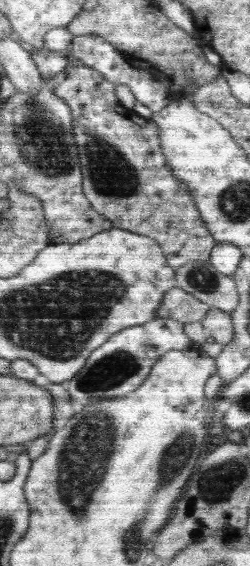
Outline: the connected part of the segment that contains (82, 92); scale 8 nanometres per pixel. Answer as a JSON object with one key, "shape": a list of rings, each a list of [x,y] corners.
{"shape":[[[80,63],[68,64],[66,70],[67,76],[54,88],[54,95],[71,106],[70,114],[75,114],[74,141],[79,142],[78,159],[83,162],[82,189],[87,190],[86,197],[95,202],[95,210],[110,219],[114,227],[154,239],[175,270],[194,261],[209,260],[217,243],[198,210],[192,192],[175,178],[168,165],[162,151],[157,123],[124,107],[118,101],[117,86],[100,72]]]}

